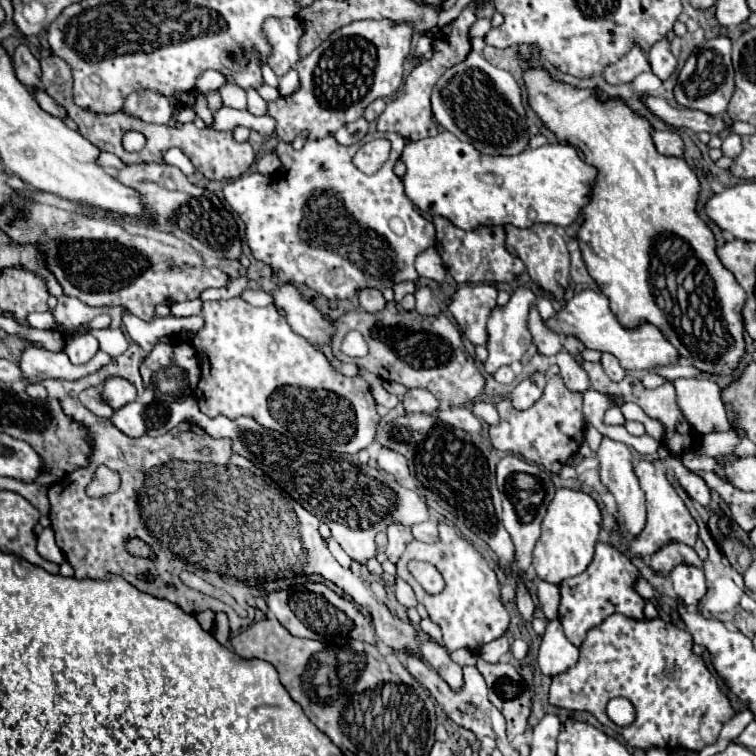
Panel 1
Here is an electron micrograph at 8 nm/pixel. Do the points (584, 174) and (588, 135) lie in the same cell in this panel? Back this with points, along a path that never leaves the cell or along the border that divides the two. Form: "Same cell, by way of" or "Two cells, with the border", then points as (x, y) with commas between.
Two cells, with the border (559, 142), (575, 147), (578, 154), (598, 171), (597, 180), (591, 193), (591, 201), (583, 209), (581, 218)

